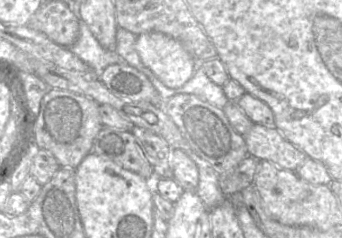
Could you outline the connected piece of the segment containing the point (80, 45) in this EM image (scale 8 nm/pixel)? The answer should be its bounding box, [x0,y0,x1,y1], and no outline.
[69,19,125,75]

